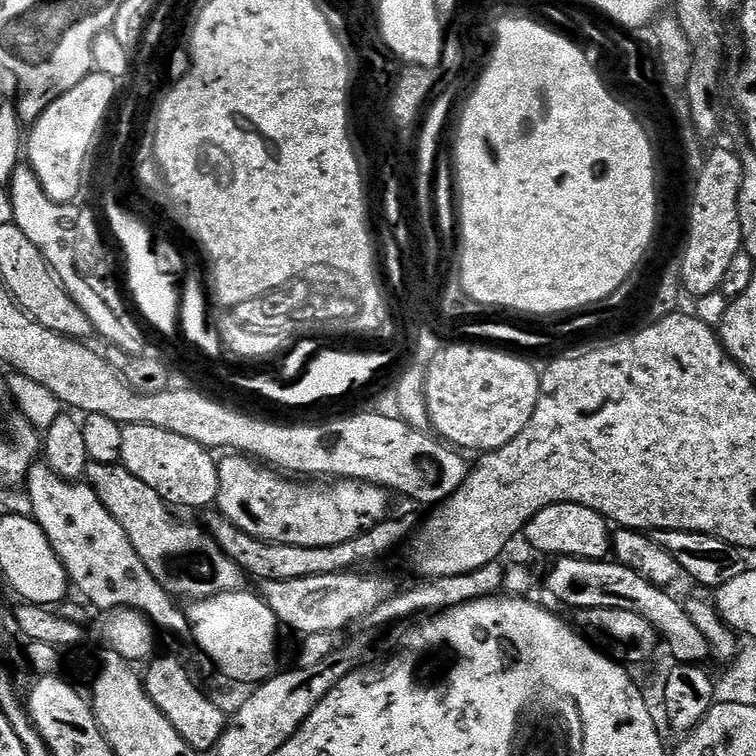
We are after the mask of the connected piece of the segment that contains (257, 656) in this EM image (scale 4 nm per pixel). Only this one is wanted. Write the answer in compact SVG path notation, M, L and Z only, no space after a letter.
M248 591L223 592L205 600L193 600L187 605L186 615L191 636L196 638L197 644L204 648L205 654L216 663L217 670L228 680L255 686L264 683L277 671L276 647L280 644L282 625L263 596L255 591L252 591L253 593Z

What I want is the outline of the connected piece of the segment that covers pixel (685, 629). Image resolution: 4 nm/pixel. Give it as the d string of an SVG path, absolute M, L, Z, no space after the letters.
M557 555L551 562L552 569L548 572L548 592L560 604L565 604L568 608L583 610L585 608L617 608L618 610L630 610L634 614L642 614L650 626L654 626L657 637L661 641L668 640L668 648L672 651L672 660L677 664L698 664L703 665L704 659L707 661L710 656L710 649L706 642L706 634L690 622L690 614L686 614L683 603L675 600L669 589L654 586L654 582L646 582L642 574L634 574L626 566L617 564L611 559L607 560L585 560L578 556Z

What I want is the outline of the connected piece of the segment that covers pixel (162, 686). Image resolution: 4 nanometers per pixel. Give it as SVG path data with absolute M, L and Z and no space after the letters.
M157 655L142 672L142 683L146 694L166 714L166 718L182 734L182 738L191 746L193 753L206 754L218 738L222 738L225 726L228 725L230 716L223 712L198 685L192 681L192 676L172 656Z

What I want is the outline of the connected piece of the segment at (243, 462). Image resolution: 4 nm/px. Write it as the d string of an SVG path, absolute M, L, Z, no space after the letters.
M228 454L225 456L228 457L225 460L221 459L218 464L218 494L216 495L215 507L227 520L234 522L234 526L246 530L246 534L250 534L259 540L268 540L271 544L285 544L286 546L338 546L338 542L350 542L350 538L354 538L358 534L370 530L374 525L380 523L381 520L389 515L389 493L377 484L366 484L362 480L346 480L343 478L337 479L335 482L302 482L306 484L299 484L296 481L299 479L289 478L287 475L277 471L275 467L269 466L259 459L249 458L244 454Z

